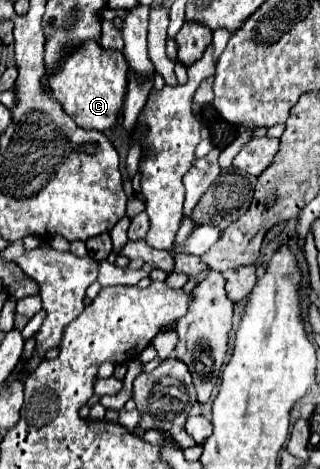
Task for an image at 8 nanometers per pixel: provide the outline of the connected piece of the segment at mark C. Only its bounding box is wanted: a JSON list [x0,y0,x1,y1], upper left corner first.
[48,40,128,130]

